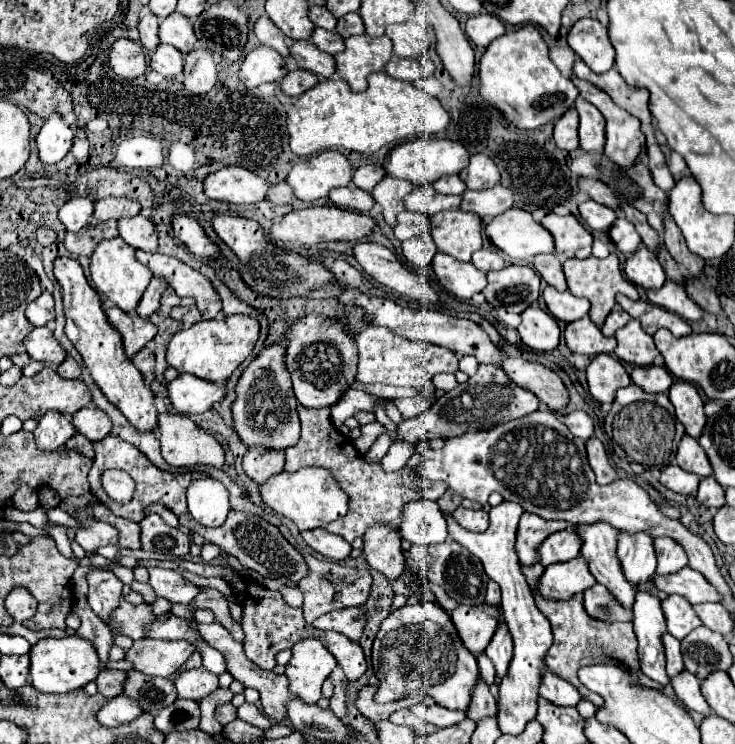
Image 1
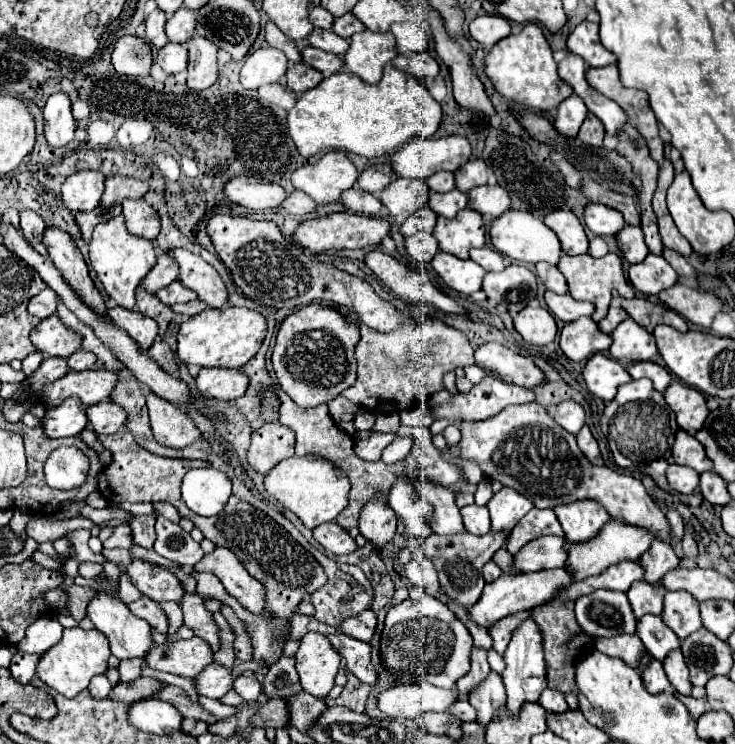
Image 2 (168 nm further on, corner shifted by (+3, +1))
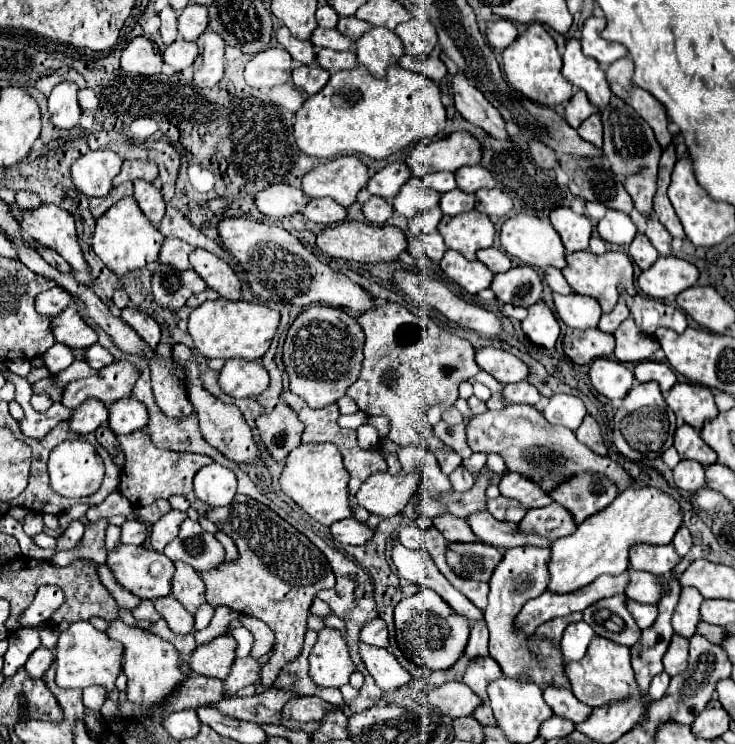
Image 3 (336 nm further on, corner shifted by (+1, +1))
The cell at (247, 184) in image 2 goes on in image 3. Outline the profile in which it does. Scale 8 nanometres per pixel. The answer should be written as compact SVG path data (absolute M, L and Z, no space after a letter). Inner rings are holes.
M268 185L256 195L256 207L274 219L288 217L292 213L302 213L306 207L306 195L302 189L290 185Z

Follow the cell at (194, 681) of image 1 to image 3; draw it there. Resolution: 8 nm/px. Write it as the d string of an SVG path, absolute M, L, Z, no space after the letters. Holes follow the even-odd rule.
M250 655L244 659L236 659L230 669L230 675L224 679L226 693L236 695L238 689L252 685L258 677L260 677L260 661L258 659L252 659Z

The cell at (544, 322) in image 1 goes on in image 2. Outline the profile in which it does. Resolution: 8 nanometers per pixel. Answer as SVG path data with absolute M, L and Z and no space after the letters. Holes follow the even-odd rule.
M526 307L514 319L516 331L532 345L548 345L556 339L556 321L542 307Z

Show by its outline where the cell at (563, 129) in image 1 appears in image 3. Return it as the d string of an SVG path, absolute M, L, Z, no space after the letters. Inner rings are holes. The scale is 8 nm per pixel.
M578 89L576 93L574 93L574 97L568 101L568 105L566 105L566 121L574 127L574 129L578 129L580 127L580 123L584 121L584 119L588 119L590 115L594 115L594 113L598 113L598 109L588 101L588 95L582 91L582 89Z

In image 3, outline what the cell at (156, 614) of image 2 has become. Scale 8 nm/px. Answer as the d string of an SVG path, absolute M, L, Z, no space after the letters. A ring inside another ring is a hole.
M166 595L160 599L154 599L156 611L162 615L162 619L168 623L168 627L178 635L188 635L194 629L194 615L182 607L180 601L176 601L174 595Z

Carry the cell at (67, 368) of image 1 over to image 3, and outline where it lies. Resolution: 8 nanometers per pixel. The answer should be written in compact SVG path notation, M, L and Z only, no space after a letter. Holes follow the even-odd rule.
M94 343L92 347L86 349L86 363L94 369L102 369L102 367L110 365L112 361L114 361L112 355L104 347L100 347L100 343Z

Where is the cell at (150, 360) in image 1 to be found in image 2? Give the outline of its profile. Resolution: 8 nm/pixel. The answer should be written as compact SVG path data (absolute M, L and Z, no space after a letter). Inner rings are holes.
M156 339L152 343L152 347L146 351L146 355L150 355L150 359L154 359L154 363L158 363L160 367L164 367L164 371L168 375L174 375L174 377L178 375L176 373L178 367L176 367L176 361L174 361L174 353L172 353L172 349L164 341Z

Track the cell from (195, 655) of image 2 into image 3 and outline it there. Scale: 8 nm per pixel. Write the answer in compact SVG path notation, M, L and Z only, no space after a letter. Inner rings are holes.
M222 635L208 645L197 647L188 665L191 671L198 675L226 679L234 659L236 659L236 639L230 635Z

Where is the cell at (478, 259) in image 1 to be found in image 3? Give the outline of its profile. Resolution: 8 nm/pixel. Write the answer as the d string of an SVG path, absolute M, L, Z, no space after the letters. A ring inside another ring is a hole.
M480 249L478 251L478 259L492 271L492 273L504 273L508 269L512 269L512 259L500 251L500 249Z

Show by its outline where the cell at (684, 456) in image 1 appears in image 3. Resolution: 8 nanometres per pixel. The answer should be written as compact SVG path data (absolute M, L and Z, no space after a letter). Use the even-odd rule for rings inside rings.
M682 425L674 433L674 447L680 459L694 459L704 467L716 463L716 453L702 441L700 433L694 427Z

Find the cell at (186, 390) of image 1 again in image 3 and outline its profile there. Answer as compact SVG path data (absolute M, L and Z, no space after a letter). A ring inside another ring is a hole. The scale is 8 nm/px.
M228 359L218 383L230 397L258 397L268 387L270 377L260 361Z

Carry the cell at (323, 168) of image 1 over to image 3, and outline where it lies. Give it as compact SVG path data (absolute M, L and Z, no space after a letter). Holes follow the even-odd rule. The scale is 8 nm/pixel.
M340 155L304 175L302 191L312 199L332 197L336 203L350 207L368 179L368 169L356 155Z

